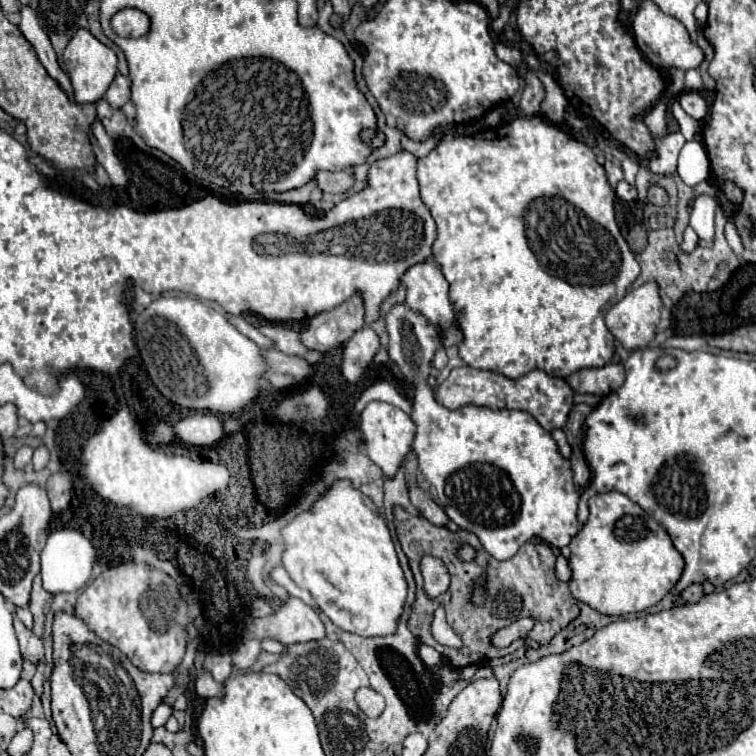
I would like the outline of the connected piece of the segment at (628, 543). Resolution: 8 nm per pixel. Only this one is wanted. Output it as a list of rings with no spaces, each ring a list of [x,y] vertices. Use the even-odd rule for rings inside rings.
[[[596,493],[588,501],[590,517],[570,541],[570,593],[604,615],[646,611],[672,591],[684,569],[666,529],[622,493]]]

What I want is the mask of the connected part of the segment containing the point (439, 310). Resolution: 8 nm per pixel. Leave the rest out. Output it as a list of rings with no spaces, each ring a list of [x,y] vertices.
[[[434,259],[410,267],[402,283],[406,287],[406,305],[422,313],[430,325],[440,331],[446,331],[454,325],[454,311],[448,301],[448,283],[442,277]]]

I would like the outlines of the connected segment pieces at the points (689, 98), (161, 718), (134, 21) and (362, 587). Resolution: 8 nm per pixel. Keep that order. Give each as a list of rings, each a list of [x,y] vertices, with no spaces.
[[[694,91],[682,93],[682,95],[680,95],[680,105],[682,105],[682,109],[684,109],[690,117],[694,117],[694,119],[698,119],[698,121],[702,121],[702,119],[706,117],[706,113],[708,113],[706,101],[700,97],[700,93],[694,93]]]
[[[162,703],[156,711],[154,711],[154,715],[152,715],[152,727],[154,729],[158,729],[158,727],[162,727],[164,723],[166,723],[166,719],[170,717],[170,709]]]
[[[120,9],[110,19],[110,25],[120,37],[142,37],[150,29],[150,19],[138,9]]]
[[[350,481],[334,483],[334,487],[330,487],[314,503],[312,511],[300,513],[290,525],[284,527],[282,535],[286,541],[286,551],[282,557],[284,569],[298,587],[308,589],[312,593],[320,611],[330,617],[334,625],[360,637],[396,633],[408,593],[404,571],[400,567],[386,521],[378,515],[374,503],[358,489],[354,489]]]

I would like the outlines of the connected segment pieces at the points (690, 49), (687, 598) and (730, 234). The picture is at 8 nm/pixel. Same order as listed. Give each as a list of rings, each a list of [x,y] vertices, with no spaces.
[[[642,1],[640,11],[634,13],[632,33],[634,33],[636,45],[644,53],[644,57],[660,69],[676,67],[676,69],[688,71],[688,69],[696,69],[704,61],[704,51],[690,39],[686,27],[678,19],[664,15],[652,1]]]
[[[698,583],[690,585],[690,587],[684,589],[684,593],[682,593],[682,601],[684,601],[684,603],[698,603],[702,597],[704,597],[702,585],[698,585]]]
[[[728,223],[725,226],[725,236],[728,244],[730,245],[733,252],[741,257],[744,247],[742,245],[740,237],[738,237],[738,233],[736,233],[736,229],[734,229],[734,225],[732,223]]]

